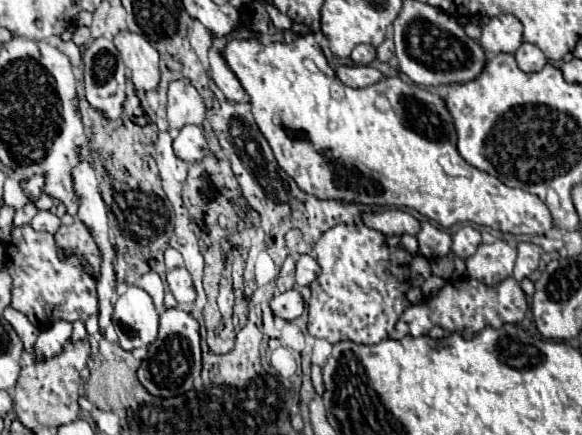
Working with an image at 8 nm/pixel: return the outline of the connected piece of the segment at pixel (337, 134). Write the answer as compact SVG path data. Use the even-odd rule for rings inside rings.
M313 34L299 36L291 44L271 42L267 46L257 38L233 38L223 48L223 58L249 94L255 122L273 148L279 166L303 192L323 200L339 198L365 206L407 206L443 228L467 220L511 234L547 234L555 226L549 208L539 196L521 188L509 188L459 156L453 120L443 98L435 92L405 84L401 78L385 78L385 94L391 108L381 112L375 106L379 94L375 86L353 90L339 80L337 98L335 70L327 64Z

